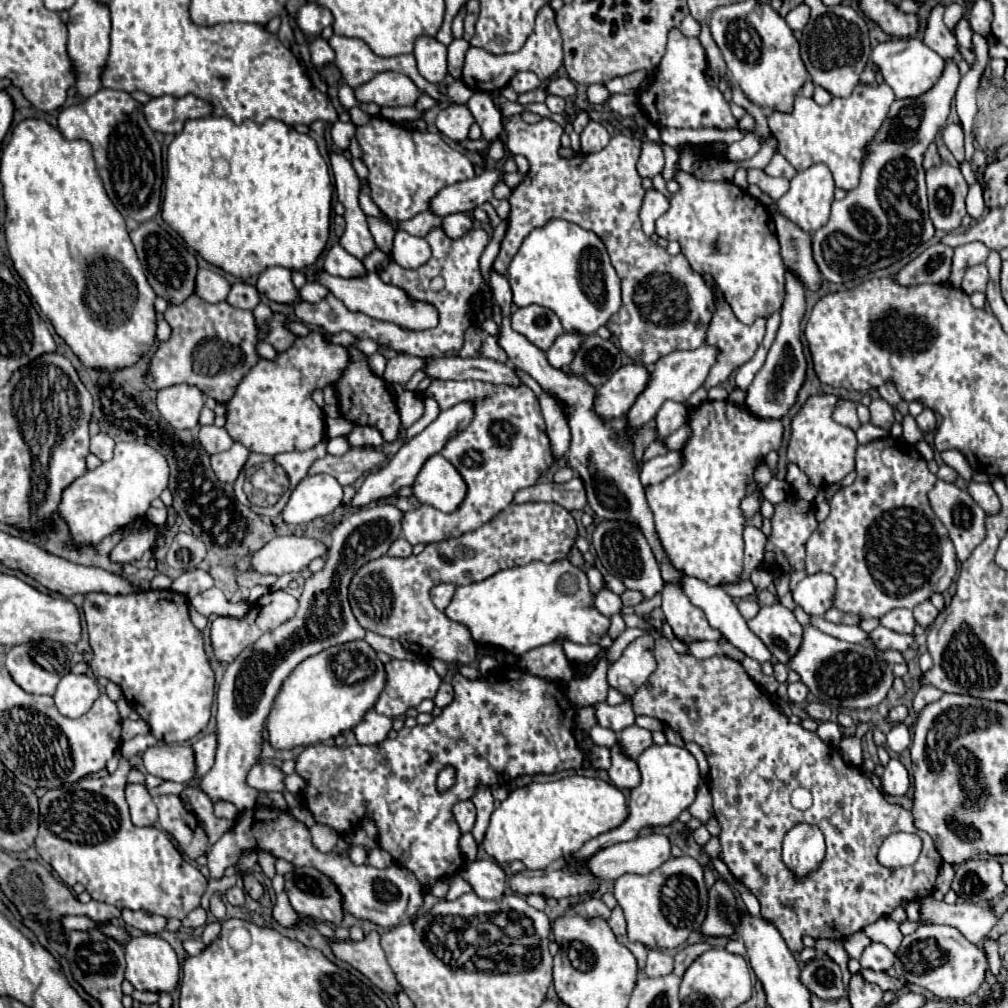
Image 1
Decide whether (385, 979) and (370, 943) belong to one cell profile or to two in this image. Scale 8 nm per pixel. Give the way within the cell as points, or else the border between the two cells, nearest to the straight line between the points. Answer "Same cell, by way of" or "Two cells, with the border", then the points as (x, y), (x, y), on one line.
Same cell, by way of (380, 960)

